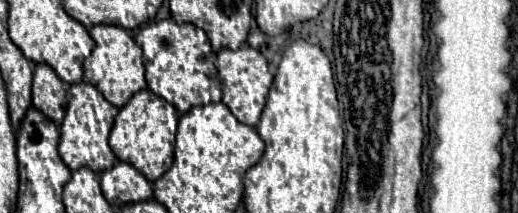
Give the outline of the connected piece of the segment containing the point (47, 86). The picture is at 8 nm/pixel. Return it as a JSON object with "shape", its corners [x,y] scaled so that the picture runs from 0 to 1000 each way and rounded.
{"shape":[[[73,296],[62,380],[62,493],[116,587],[127,512],[127,399],[89,296]]]}

